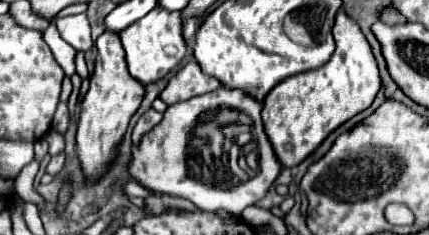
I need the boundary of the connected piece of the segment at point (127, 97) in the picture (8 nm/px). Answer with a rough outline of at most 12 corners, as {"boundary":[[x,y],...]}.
{"boundary":[[120,37],[96,39],[80,103],[78,159],[94,183],[114,159],[144,85]]}

